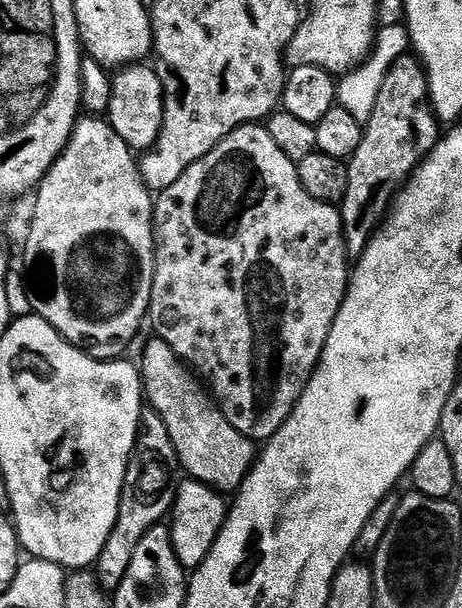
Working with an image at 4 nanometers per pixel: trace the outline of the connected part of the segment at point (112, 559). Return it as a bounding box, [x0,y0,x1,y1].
[95,411,179,590]

